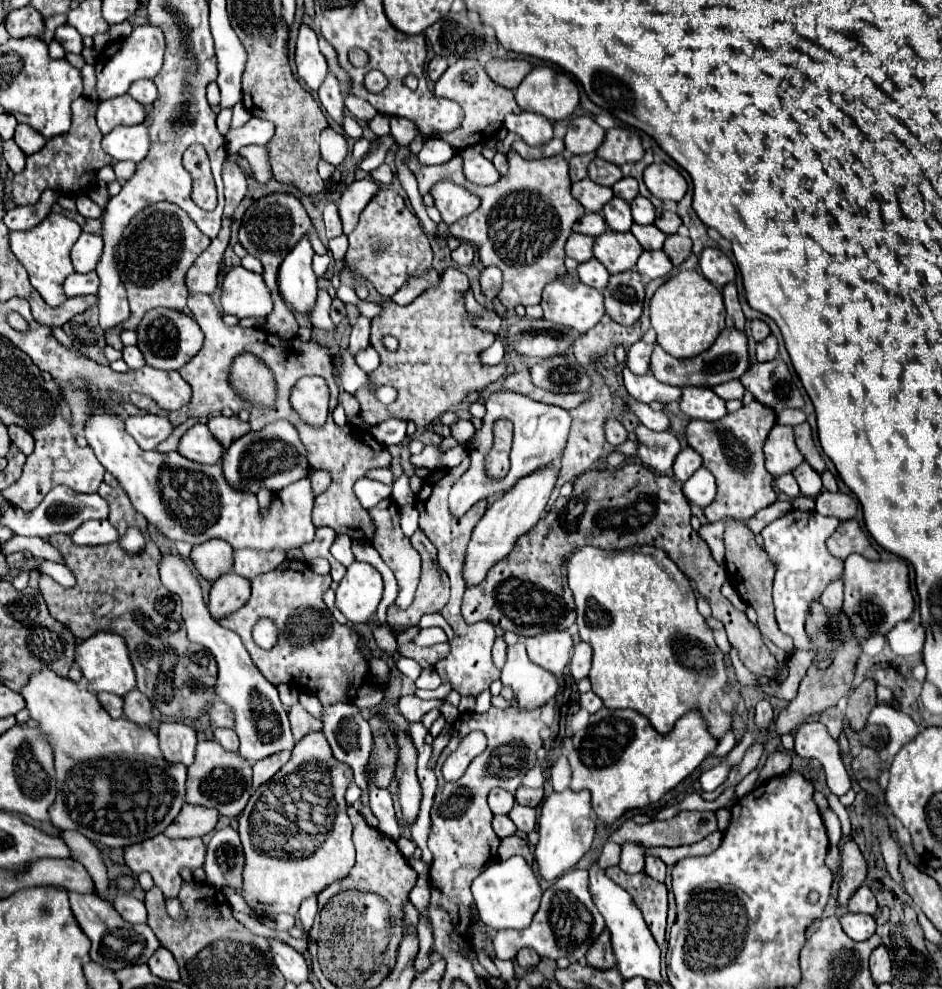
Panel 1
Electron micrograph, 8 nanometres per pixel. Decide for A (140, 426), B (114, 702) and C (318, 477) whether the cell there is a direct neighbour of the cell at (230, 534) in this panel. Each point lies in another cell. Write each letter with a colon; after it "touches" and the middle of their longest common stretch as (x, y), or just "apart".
A: touches (134, 438)
B: apart
C: touches (311, 486)

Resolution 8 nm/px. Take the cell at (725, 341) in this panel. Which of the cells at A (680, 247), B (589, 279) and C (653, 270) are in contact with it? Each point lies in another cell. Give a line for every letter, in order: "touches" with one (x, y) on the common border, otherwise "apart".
A: apart
B: apart
C: apart

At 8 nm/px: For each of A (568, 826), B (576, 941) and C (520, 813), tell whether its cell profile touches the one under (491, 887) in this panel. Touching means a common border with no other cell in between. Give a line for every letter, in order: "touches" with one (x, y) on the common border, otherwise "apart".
A: touches (537, 872)
B: touches (530, 921)
C: apart

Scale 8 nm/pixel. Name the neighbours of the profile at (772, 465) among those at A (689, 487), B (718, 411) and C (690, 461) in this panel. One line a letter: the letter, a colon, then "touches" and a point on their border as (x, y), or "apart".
A: apart
B: apart
C: apart

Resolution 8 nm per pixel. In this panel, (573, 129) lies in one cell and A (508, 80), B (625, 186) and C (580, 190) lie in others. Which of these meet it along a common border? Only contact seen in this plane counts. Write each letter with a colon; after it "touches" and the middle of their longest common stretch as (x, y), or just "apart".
A: apart
B: apart
C: apart

